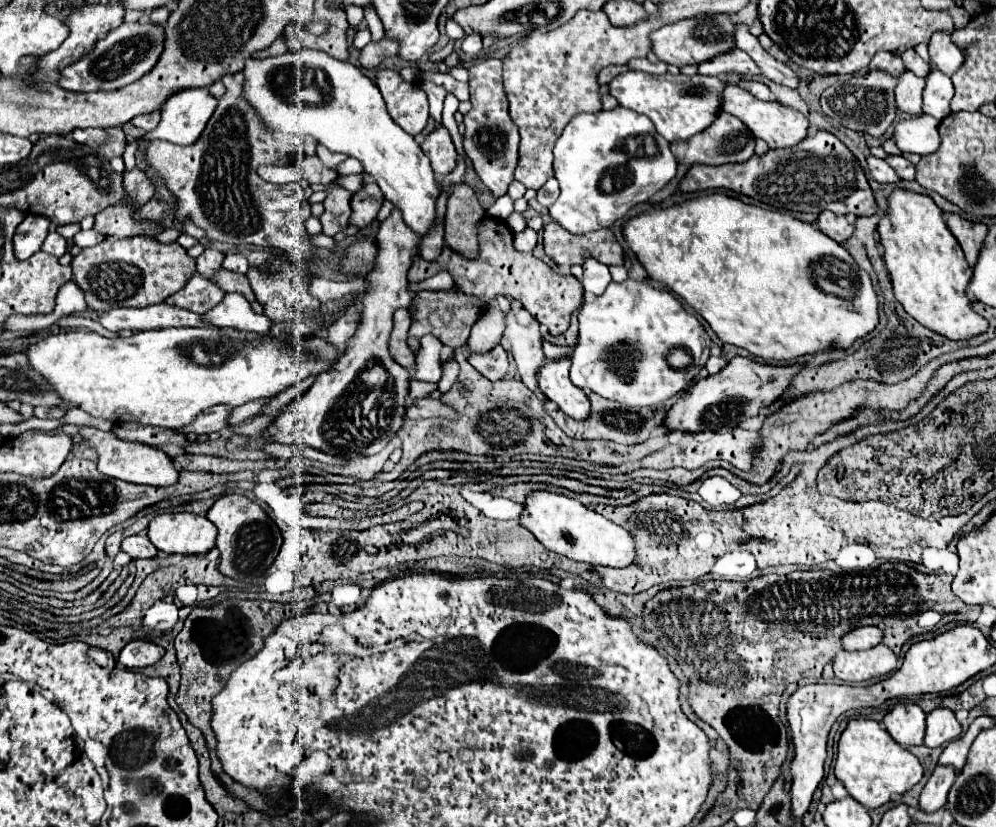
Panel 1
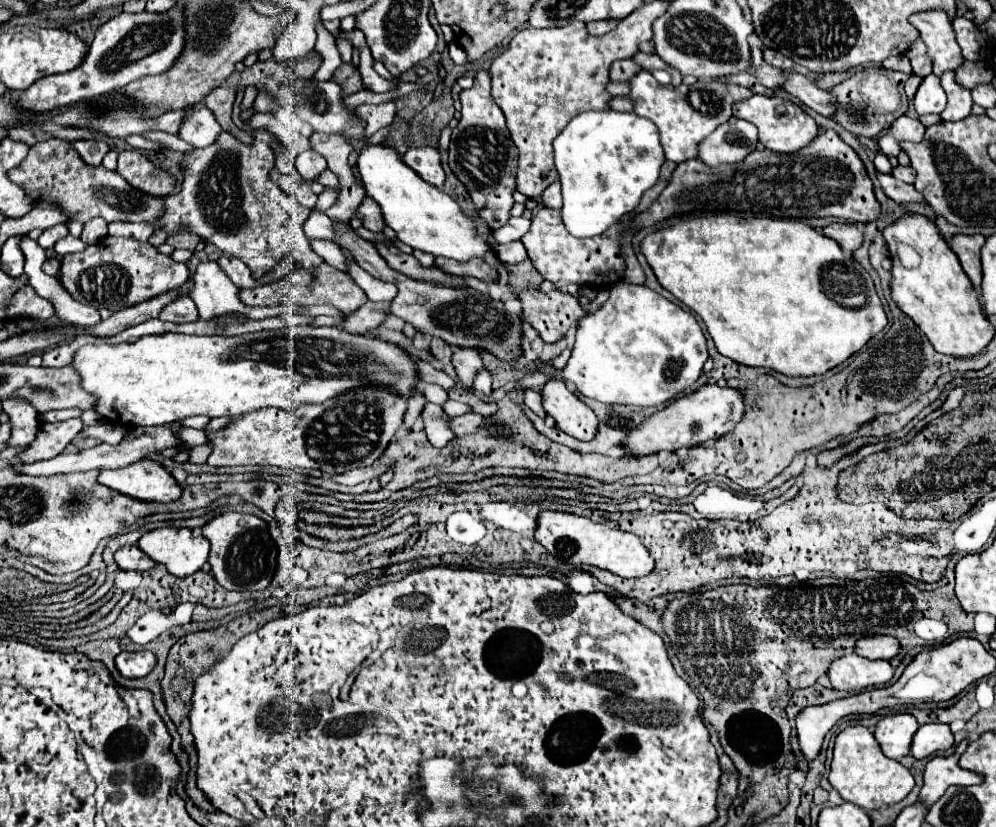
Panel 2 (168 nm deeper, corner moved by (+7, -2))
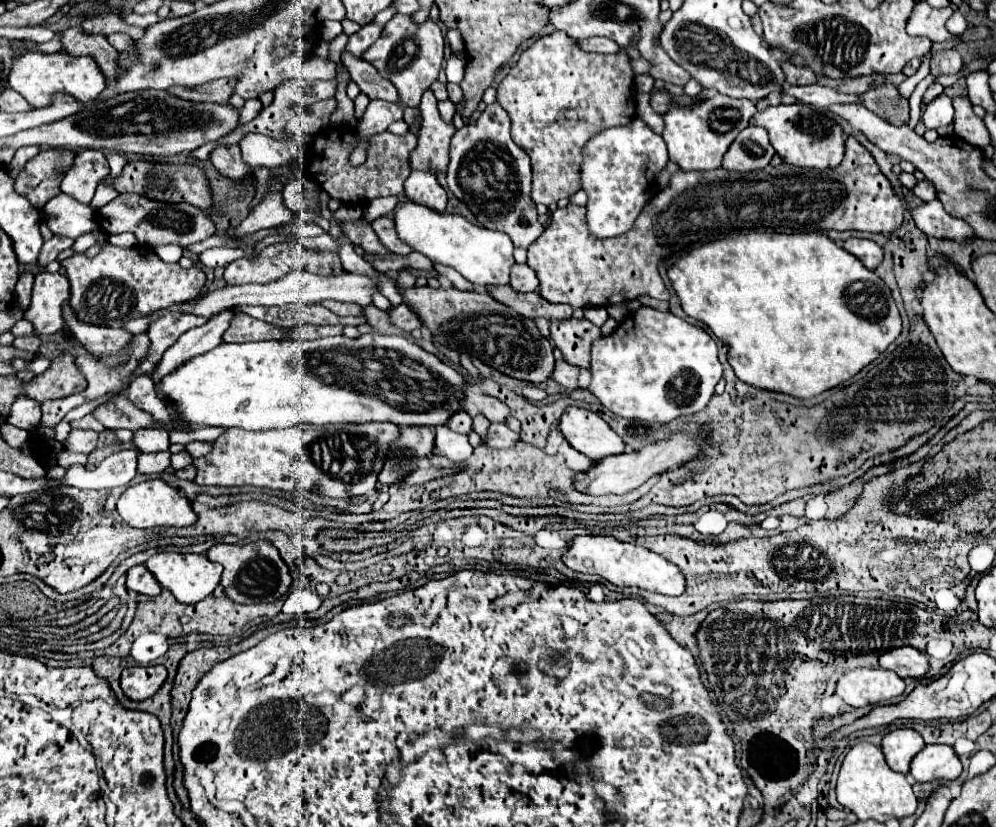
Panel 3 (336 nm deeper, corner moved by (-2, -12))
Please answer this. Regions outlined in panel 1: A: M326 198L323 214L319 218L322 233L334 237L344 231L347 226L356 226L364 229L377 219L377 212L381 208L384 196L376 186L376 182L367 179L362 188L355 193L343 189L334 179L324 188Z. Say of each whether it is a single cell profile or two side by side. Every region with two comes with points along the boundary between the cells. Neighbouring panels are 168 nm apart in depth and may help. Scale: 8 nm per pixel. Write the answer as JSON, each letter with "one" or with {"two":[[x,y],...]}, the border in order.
{"A":{"two":[[353,193],[349,201],[350,214],[348,222],[350,224]]}}

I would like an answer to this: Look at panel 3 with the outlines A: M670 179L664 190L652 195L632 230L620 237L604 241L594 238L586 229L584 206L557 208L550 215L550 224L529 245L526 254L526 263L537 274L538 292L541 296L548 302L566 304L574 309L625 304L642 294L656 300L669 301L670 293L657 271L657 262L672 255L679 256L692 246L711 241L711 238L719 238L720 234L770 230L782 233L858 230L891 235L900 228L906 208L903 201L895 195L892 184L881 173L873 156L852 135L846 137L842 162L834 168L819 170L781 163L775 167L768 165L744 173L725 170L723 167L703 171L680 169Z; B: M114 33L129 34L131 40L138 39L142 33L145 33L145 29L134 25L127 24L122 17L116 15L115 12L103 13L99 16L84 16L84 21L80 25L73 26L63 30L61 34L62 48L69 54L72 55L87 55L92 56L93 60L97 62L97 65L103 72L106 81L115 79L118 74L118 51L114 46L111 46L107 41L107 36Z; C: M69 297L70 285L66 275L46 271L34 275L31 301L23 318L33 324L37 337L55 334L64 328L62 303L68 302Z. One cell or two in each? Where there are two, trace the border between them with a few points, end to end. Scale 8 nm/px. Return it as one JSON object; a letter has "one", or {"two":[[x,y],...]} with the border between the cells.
{"A":"one","B":{"two":[[80,24],[80,27],[86,33],[106,36]]},"C":"one"}

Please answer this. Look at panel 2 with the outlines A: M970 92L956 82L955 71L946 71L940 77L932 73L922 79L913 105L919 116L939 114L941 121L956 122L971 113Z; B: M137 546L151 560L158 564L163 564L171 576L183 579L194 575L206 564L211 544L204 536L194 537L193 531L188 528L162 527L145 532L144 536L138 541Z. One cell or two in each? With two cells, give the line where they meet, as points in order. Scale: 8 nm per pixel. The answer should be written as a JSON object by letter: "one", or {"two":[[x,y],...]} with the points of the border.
{"A":{"two":[[939,77],[940,85],[946,97],[946,104],[939,115]]},"B":"one"}

